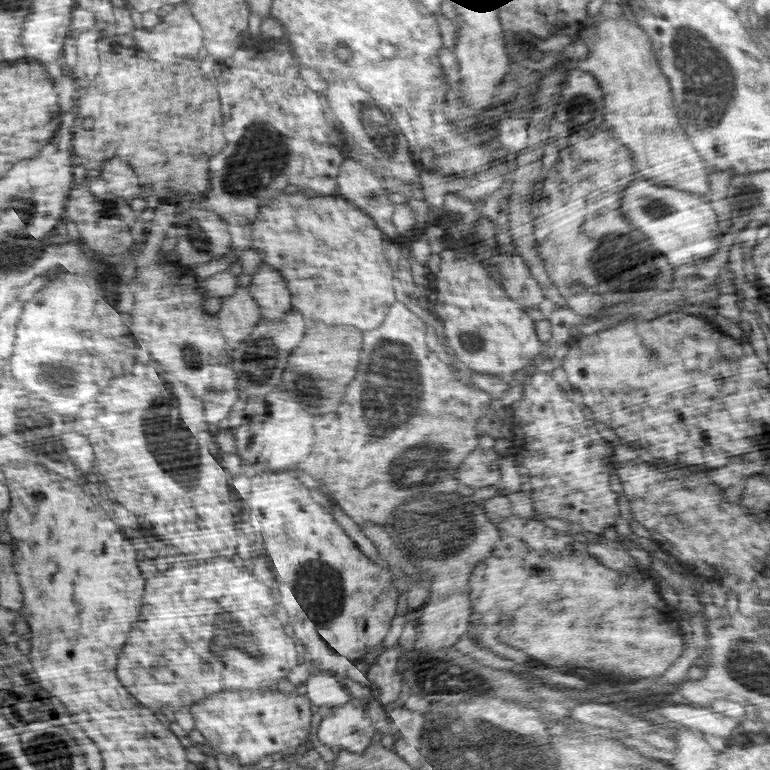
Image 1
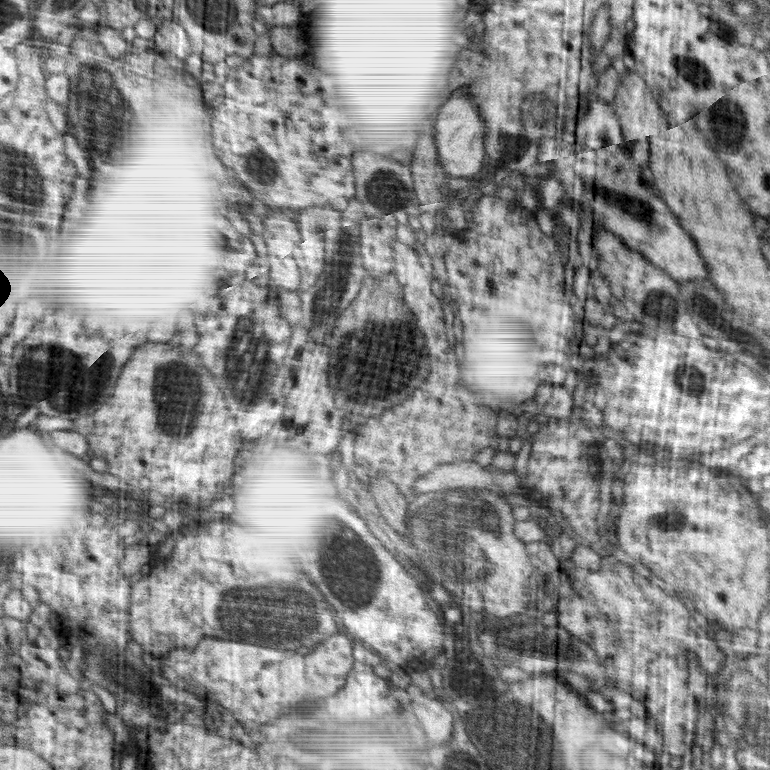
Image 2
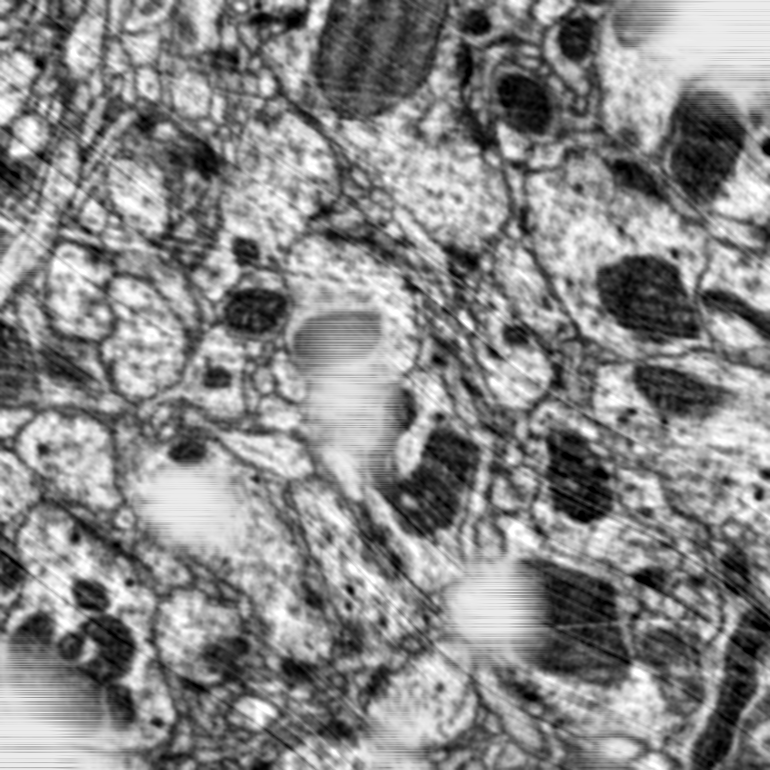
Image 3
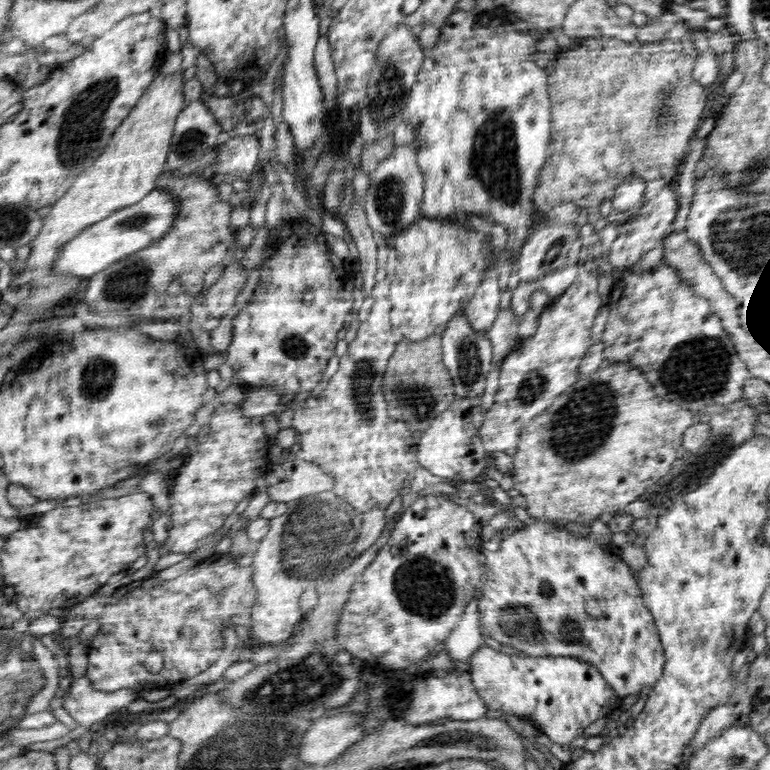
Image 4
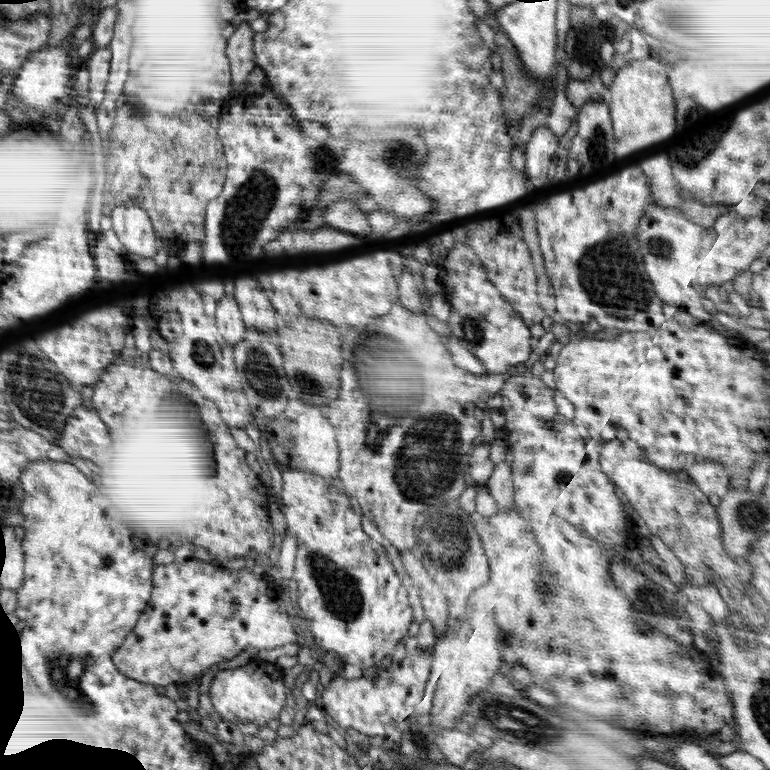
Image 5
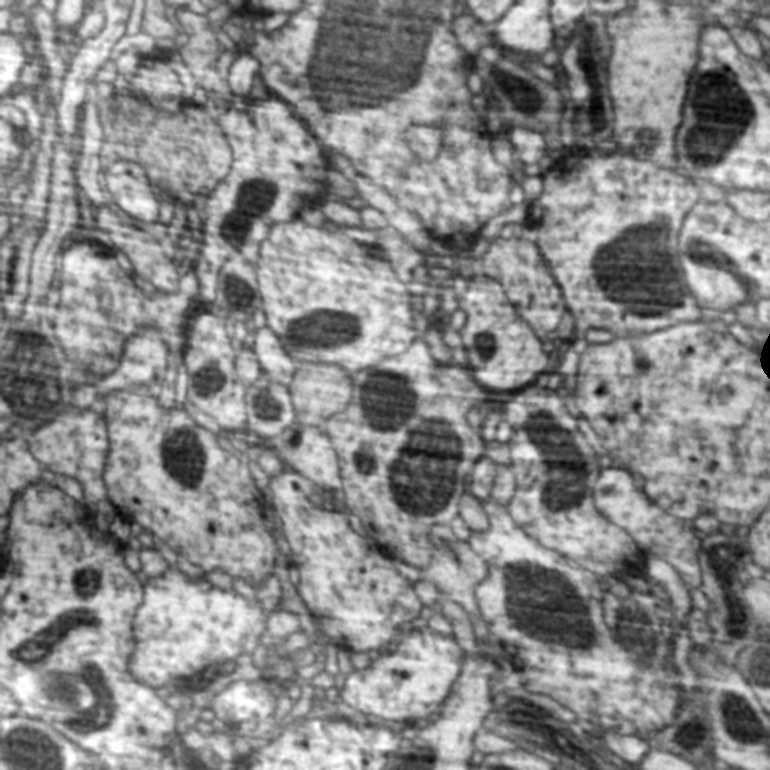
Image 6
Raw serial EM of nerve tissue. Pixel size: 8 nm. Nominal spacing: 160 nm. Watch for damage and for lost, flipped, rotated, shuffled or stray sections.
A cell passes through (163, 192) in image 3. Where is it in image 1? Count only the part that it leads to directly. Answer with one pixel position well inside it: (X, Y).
(125, 184)

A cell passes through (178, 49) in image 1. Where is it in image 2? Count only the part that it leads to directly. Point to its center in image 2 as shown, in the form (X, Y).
(171, 37)

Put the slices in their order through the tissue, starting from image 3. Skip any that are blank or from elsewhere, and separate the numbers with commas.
3, 6, 5, 1, 4, 2

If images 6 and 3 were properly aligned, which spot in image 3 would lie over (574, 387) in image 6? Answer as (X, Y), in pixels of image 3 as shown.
(592, 400)

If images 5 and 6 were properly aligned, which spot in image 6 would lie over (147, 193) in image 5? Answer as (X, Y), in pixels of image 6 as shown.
(142, 161)

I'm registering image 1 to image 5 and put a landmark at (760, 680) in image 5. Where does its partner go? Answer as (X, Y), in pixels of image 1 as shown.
(733, 636)

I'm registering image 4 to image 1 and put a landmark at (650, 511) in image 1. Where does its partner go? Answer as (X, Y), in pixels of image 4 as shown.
(119, 545)

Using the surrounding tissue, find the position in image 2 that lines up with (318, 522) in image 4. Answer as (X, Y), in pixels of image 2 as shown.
(461, 527)

